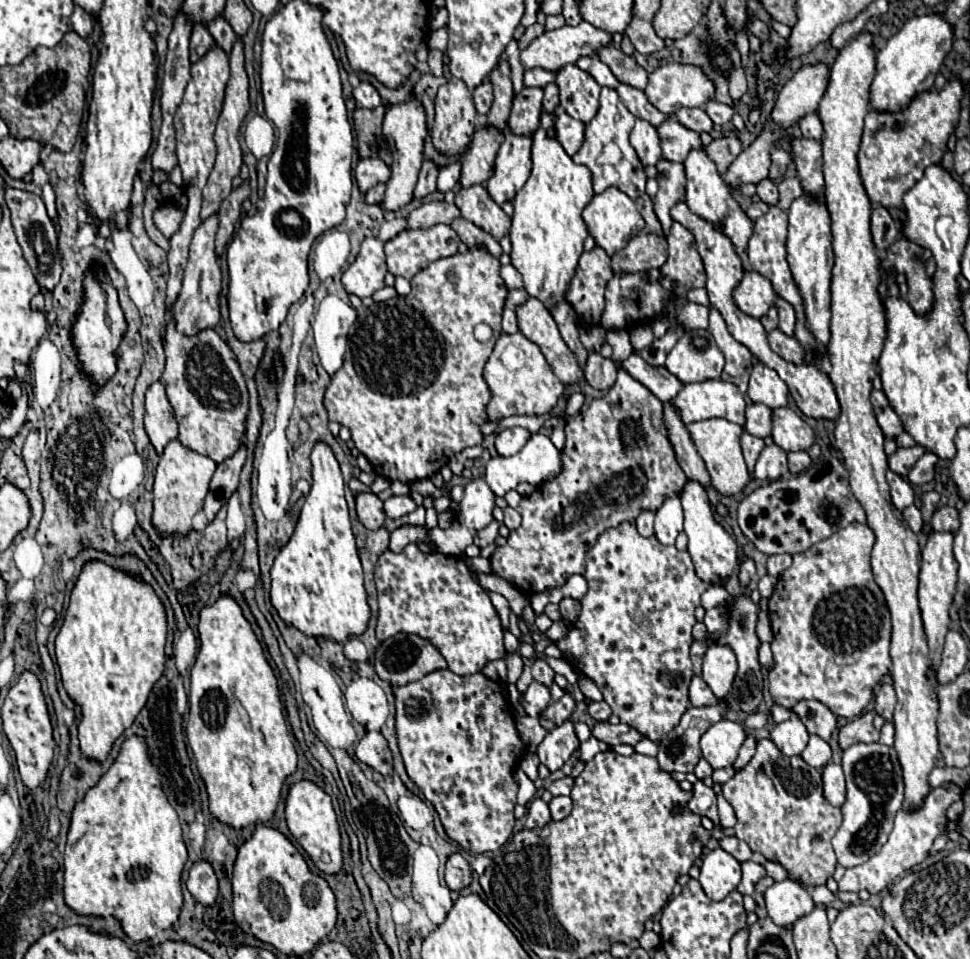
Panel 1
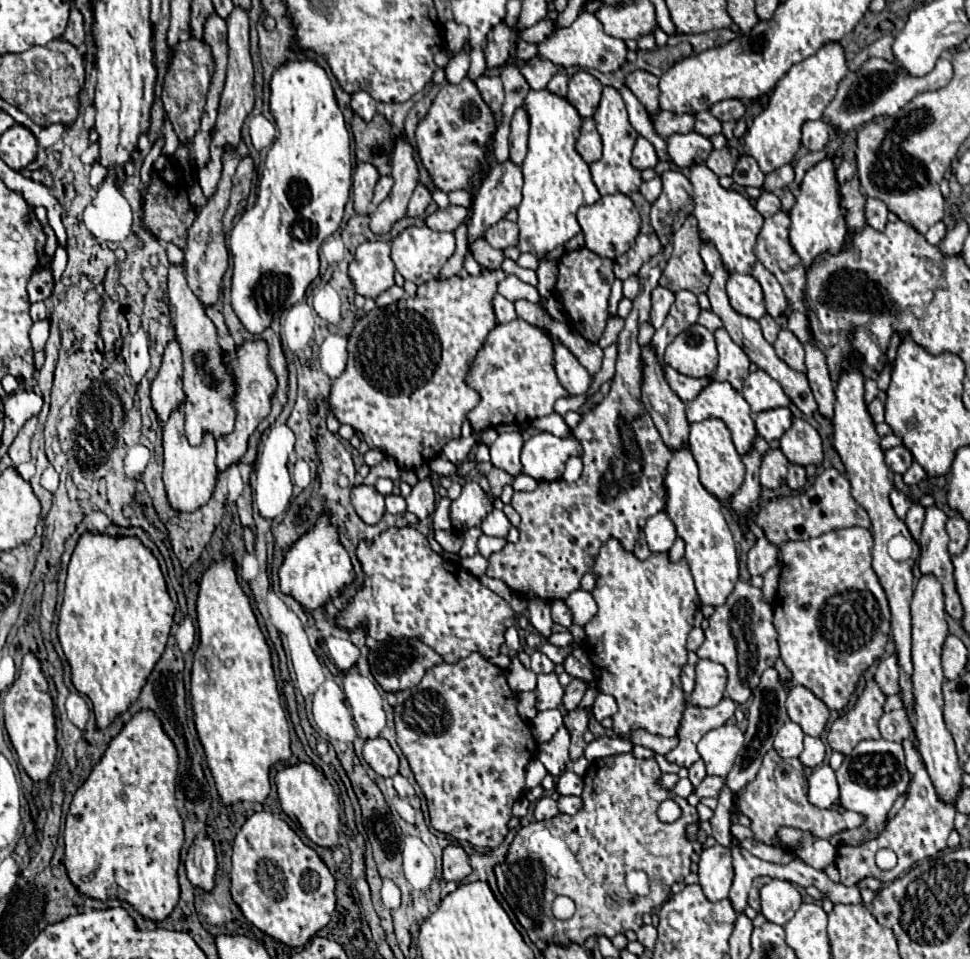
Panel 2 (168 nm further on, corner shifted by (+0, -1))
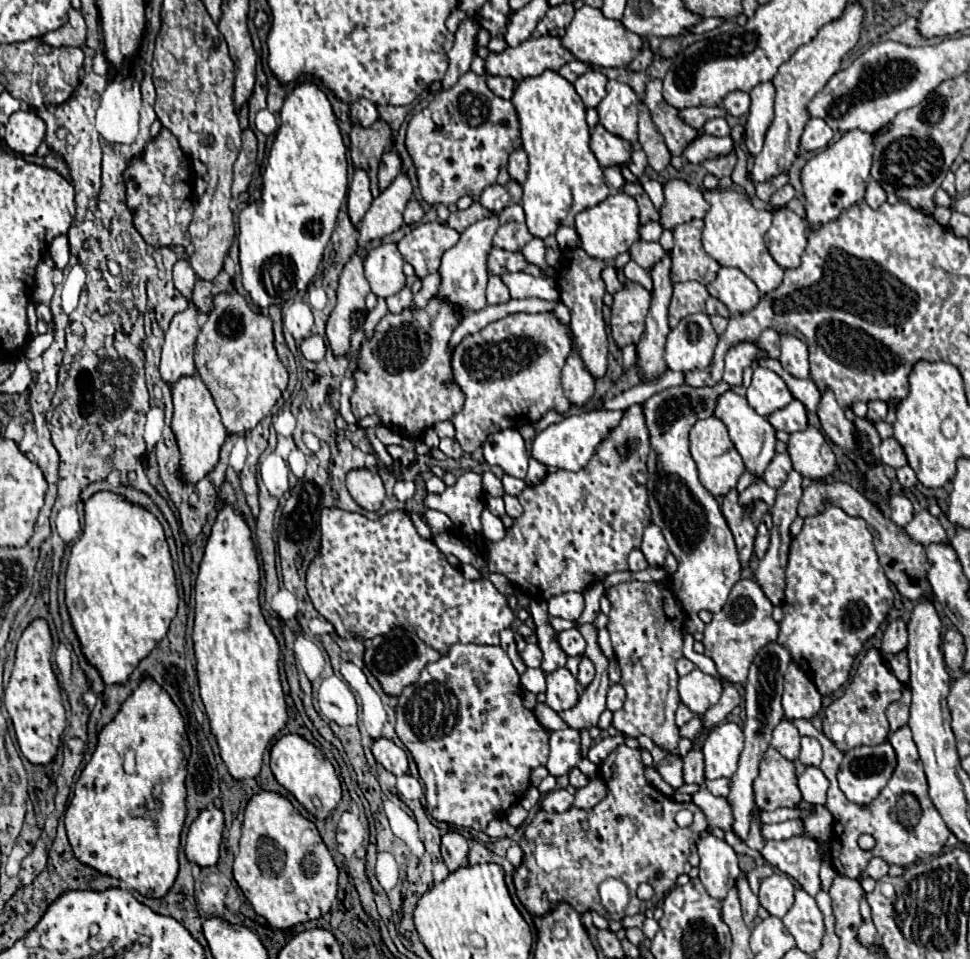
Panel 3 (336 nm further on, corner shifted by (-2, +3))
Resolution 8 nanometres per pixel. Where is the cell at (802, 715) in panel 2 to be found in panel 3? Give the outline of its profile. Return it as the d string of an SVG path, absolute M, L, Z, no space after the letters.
M794 662L788 666L788 672L784 676L782 706L784 706L788 720L792 718L812 720L822 708L820 692Z

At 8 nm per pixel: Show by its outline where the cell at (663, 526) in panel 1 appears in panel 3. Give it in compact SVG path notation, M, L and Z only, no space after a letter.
M650 522L644 530L642 552L644 552L644 556L646 556L646 560L652 568L664 566L664 558L668 554L668 544L666 544L666 538L664 538L662 530L654 522Z

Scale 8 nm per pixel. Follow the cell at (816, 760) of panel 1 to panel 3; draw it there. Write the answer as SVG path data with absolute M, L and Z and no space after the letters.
M802 738L802 750L800 750L800 762L804 766L820 766L822 760L822 746L816 738Z

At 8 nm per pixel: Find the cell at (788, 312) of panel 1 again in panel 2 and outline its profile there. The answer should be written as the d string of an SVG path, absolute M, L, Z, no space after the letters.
M704 164L694 166L690 170L690 182L694 186L694 200L696 200L696 208L694 208L694 216L698 218L700 224L700 238L704 242L710 242L716 246L722 264L726 266L728 272L738 272L738 274L750 274L754 276L764 292L764 304L766 304L766 312L772 318L780 318L786 312L788 300L786 294L780 286L780 282L774 278L774 274L770 274L762 262L758 262L756 254L754 254L754 242L762 230L762 222L764 218L758 214L758 210L750 204L750 200L742 194L738 194L736 190L726 190L718 184L718 176L706 168Z

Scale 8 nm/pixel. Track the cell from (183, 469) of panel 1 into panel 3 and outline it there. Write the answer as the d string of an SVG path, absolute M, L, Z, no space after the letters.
M180 378L176 386L172 386L172 404L174 404L174 416L170 428L176 436L178 450L180 450L180 464L176 474L182 480L182 484L194 486L216 468L218 454L228 432L220 422L220 414L212 402L212 394L208 392L202 380Z

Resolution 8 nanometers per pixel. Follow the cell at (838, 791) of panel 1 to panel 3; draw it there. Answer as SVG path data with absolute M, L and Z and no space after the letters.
M808 766L804 774L798 776L798 788L802 792L802 800L808 804L826 804L826 792L828 792L828 778L824 772L816 766Z

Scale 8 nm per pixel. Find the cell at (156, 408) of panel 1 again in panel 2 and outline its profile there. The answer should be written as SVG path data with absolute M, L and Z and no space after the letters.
M170 340L164 356L158 376L152 382L152 406L158 412L160 422L166 422L170 412L184 400L182 390L182 350L178 346L178 340Z

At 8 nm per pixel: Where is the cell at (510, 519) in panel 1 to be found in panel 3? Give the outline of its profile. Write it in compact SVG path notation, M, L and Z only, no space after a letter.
M504 494L504 504L506 504L506 514L512 516L512 518L518 518L522 514L522 506L518 502L516 496L510 496L510 494Z

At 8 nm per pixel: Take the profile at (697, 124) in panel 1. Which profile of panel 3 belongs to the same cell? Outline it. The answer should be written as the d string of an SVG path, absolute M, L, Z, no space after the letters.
M712 118L712 120L708 120L704 124L704 132L712 134L712 136L728 136L730 134L726 118Z

